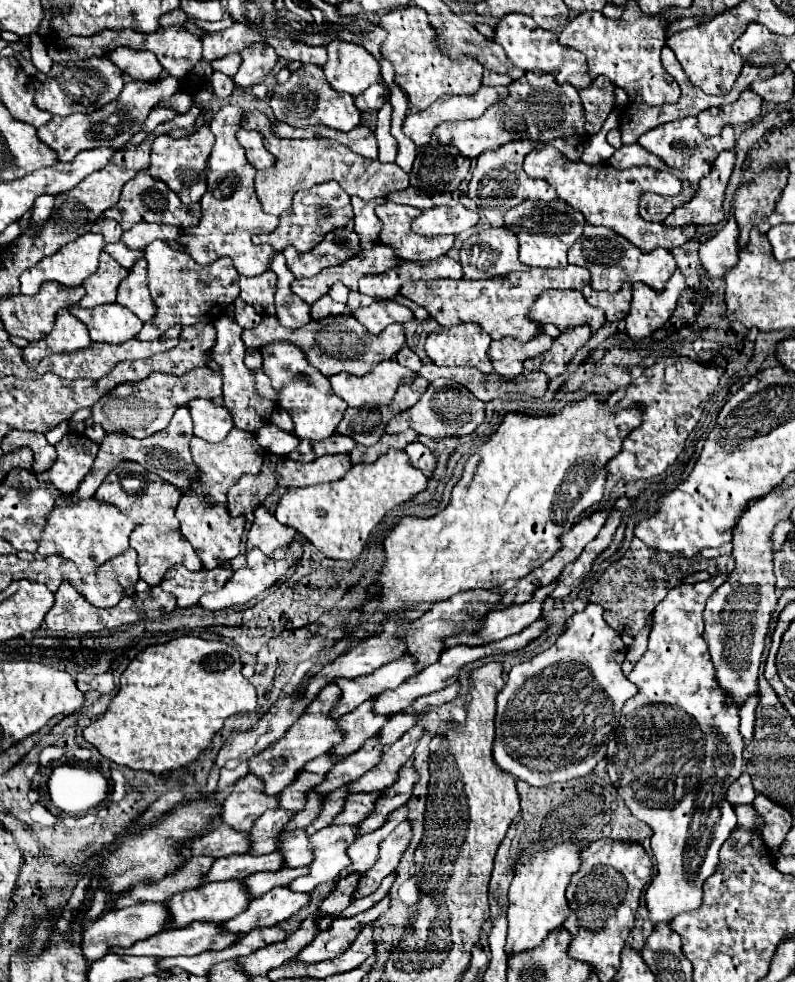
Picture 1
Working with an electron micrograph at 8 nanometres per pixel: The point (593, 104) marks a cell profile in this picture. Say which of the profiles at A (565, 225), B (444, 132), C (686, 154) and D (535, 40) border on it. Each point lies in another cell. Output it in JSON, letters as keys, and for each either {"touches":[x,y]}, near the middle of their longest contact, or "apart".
{"A":"apart","B":{"touches":[583,112]},"C":"apart","D":{"touches":[587,86]}}

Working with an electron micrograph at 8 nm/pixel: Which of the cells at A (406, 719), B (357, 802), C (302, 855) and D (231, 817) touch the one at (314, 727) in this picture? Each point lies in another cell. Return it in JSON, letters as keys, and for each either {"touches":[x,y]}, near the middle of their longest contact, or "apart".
{"A":"apart","B":"apart","C":"apart","D":{"touches":[263,785]}}

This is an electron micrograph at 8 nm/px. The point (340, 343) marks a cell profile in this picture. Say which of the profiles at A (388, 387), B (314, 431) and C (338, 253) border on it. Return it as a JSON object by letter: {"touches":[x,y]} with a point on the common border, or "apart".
{"A":{"touches":[363,374]},"B":{"touches":[315,366]},"C":"apart"}

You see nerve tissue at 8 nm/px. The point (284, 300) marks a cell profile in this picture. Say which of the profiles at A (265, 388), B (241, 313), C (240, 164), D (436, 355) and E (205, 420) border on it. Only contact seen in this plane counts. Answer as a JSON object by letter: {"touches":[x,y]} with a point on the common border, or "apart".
{"A":"apart","B":"apart","C":{"touches":[272,259]},"D":"apart","E":"apart"}

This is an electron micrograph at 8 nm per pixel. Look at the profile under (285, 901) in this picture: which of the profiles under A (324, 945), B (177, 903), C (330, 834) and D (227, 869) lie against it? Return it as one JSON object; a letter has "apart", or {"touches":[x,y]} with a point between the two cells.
{"A":"apart","B":{"touches":[237,914]},"C":{"touches":[298,891]},"D":"apart"}

